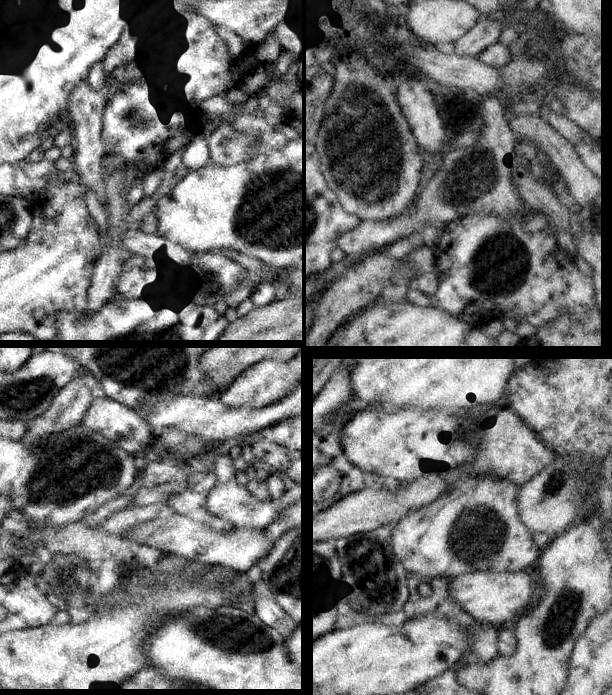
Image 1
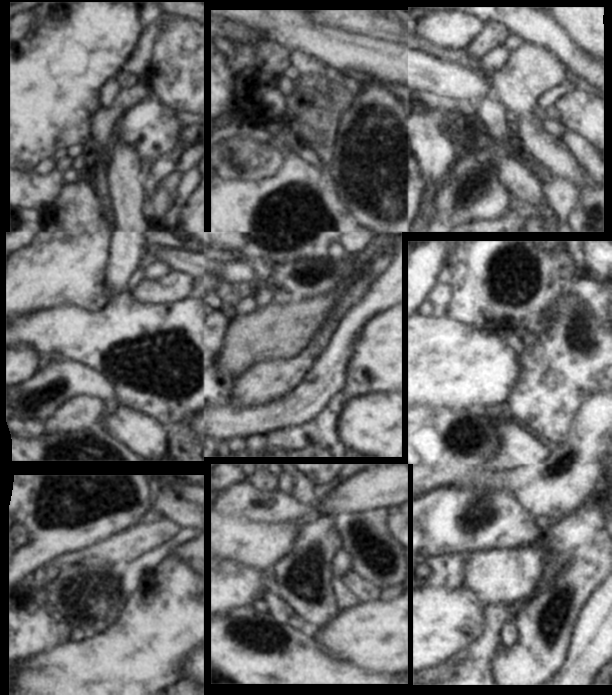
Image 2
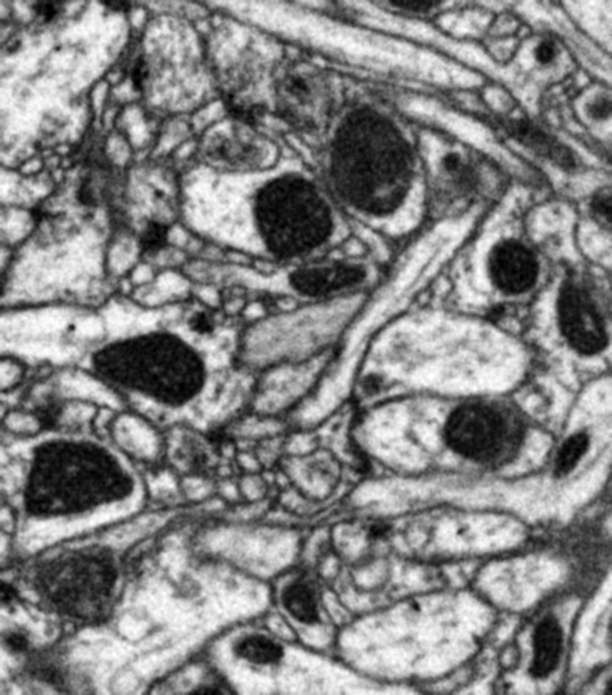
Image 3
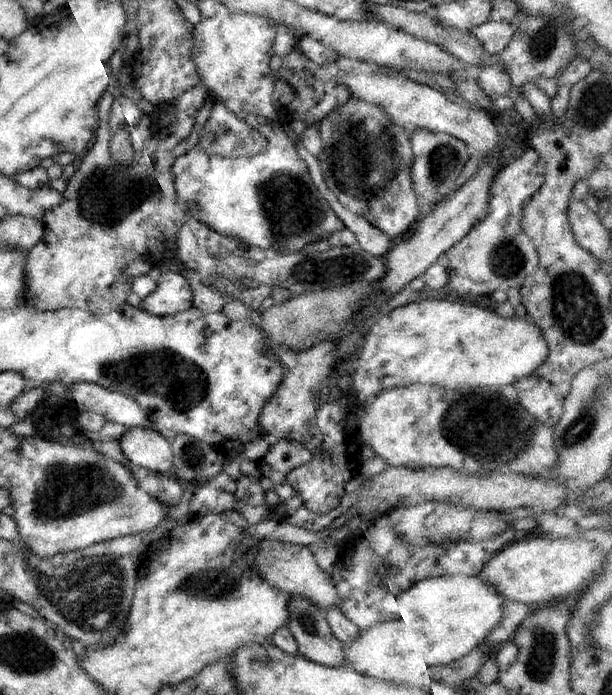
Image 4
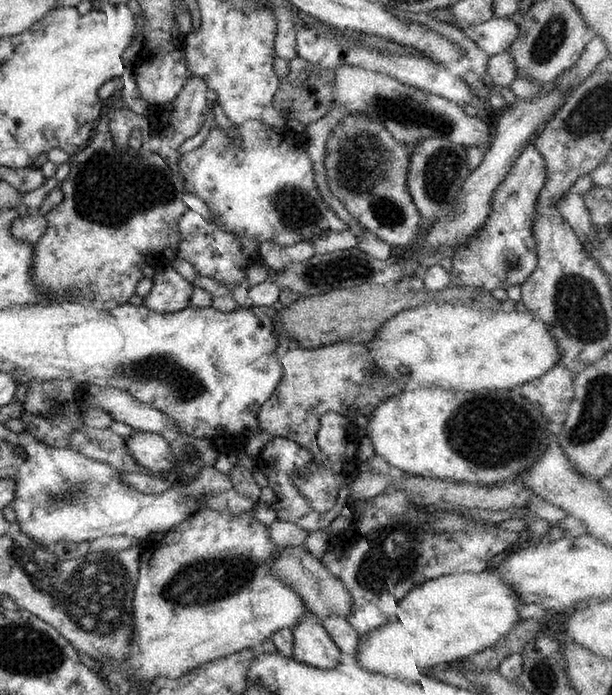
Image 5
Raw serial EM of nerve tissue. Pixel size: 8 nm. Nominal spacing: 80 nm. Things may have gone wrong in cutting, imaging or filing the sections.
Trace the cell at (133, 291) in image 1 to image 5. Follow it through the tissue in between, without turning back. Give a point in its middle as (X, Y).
(170, 293)

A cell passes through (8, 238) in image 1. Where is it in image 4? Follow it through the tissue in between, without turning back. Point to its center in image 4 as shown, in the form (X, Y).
(15, 232)

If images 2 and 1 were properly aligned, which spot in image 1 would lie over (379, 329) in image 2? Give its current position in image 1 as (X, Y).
(374, 334)

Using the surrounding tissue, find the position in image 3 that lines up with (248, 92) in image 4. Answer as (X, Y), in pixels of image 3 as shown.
(253, 102)

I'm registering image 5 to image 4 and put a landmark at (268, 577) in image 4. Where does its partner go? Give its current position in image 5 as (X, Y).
(266, 575)

